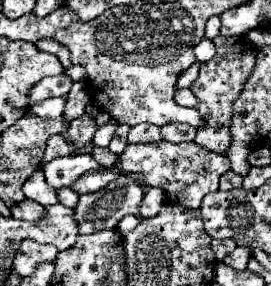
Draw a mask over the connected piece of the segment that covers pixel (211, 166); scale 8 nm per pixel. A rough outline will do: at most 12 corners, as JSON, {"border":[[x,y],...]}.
{"border":[[196,142],[130,144],[120,171],[200,208],[228,158]]}

